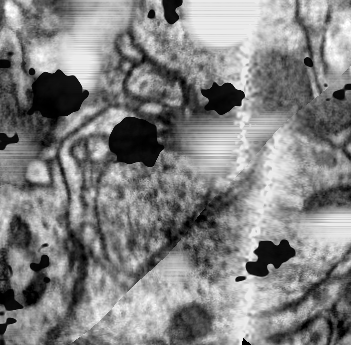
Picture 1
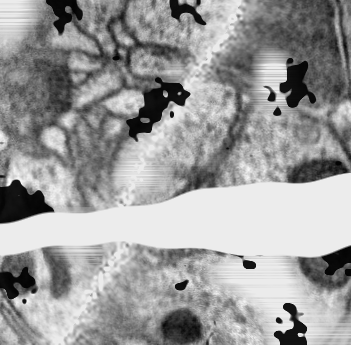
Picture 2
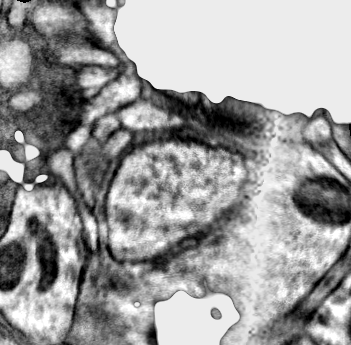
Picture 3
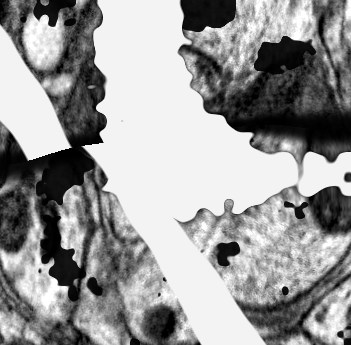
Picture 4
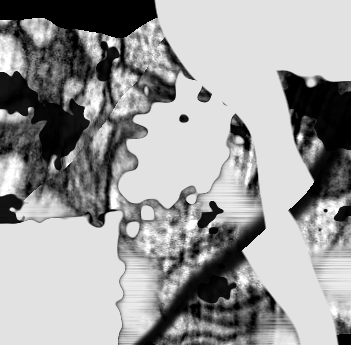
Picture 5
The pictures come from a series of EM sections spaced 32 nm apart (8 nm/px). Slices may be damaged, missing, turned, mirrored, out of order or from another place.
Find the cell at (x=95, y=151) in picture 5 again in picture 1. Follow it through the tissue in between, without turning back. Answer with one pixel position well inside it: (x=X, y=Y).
(x=100, y=149)

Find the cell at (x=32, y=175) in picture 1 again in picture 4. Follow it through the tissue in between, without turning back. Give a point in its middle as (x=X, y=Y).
(x=97, y=312)

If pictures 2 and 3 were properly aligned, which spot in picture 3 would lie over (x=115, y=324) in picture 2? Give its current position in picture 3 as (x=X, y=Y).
(x=89, y=337)

